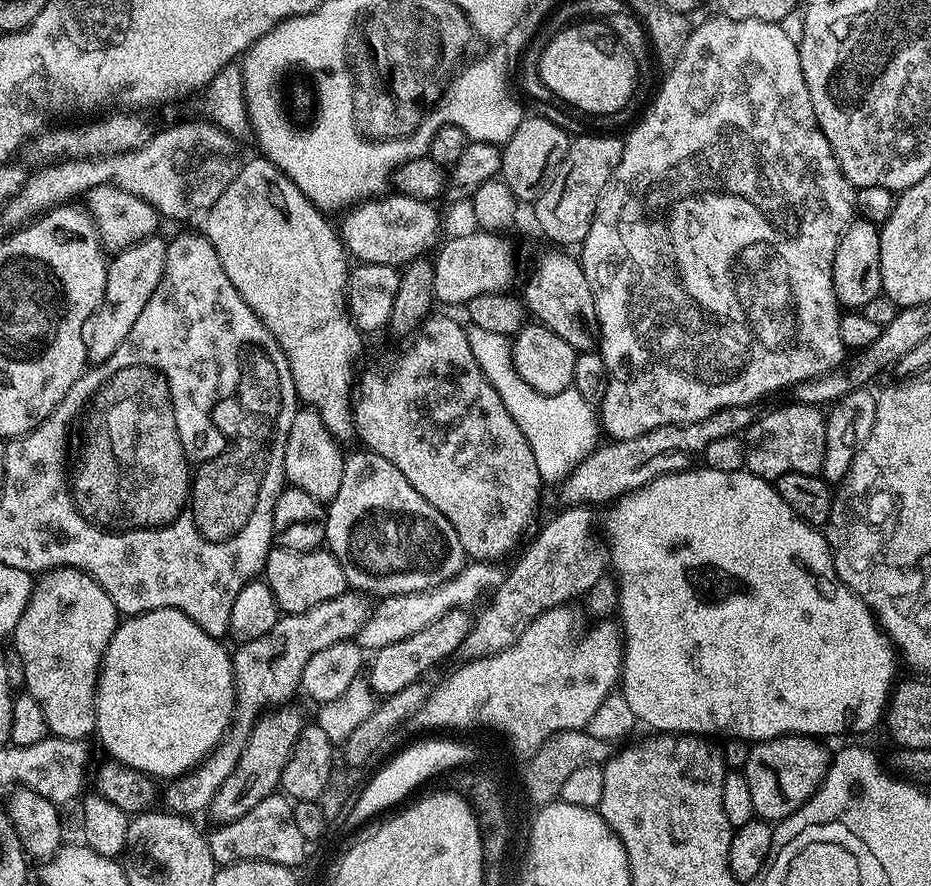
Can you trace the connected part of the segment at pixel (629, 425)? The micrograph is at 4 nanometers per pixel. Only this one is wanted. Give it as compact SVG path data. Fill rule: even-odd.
M713 14L709 20L702 21L700 25L697 23L693 27L691 34L688 35L686 50L682 50L682 58L673 68L667 69L665 76L668 77L661 82L660 89L657 90L656 97L652 100L652 105L644 112L644 117L641 120L639 117L627 133L629 136L626 136L624 140L622 158L618 162L618 166L614 166L614 170L598 198L598 206L592 219L590 234L586 234L583 245L578 252L580 265L584 267L586 274L586 282L590 282L594 294L594 310L598 325L598 351L600 357L604 359L604 365L608 371L604 397L600 399L598 405L598 424L603 431L605 428L609 432L609 437L612 440L638 438L643 432L671 424L698 422L702 418L710 418L710 414L714 414L720 408L742 406L743 404L752 406L755 405L755 400L760 400L763 396L770 395L771 392L780 392L783 388L788 387L791 389L793 386L801 384L803 380L815 380L817 376L825 376L828 372L837 371L845 363L846 349L838 338L838 330L836 329L838 301L832 289L831 275L828 273L831 273L832 270L834 250L838 246L840 235L846 231L848 225L857 215L857 189L853 188L852 183L842 174L842 170L830 150L830 142L826 142L826 134L822 134L822 130L818 126L818 118L814 114L814 106L810 102L810 90L806 90L806 78L802 74L799 47L794 42L790 42L790 38L786 38L786 33L782 31L779 24L762 22L761 20L735 20L729 16ZM808 272L824 272L824 277L812 276L808 280Z

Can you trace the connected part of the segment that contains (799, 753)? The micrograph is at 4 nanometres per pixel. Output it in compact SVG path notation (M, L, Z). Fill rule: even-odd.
M779 736L777 740L761 740L749 747L743 773L759 819L785 820L816 793L830 763L830 752L820 744L823 743L819 739L810 736Z

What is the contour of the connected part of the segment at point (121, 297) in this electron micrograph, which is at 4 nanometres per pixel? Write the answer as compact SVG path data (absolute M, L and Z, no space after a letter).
M160 234L146 236L129 248L119 249L113 255L116 257L108 260L104 297L82 326L82 342L88 347L88 360L93 365L101 364L114 354L114 350L118 350L118 346L122 346L126 334L134 330L138 314L142 314L146 302L150 302L150 294L158 290L158 282L166 266L168 249L168 240L162 236Z

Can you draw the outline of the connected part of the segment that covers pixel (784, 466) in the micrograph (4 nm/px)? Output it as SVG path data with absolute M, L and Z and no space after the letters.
M791 403L765 416L757 415L743 437L747 471L761 476L763 480L775 482L782 474L817 474L823 469L826 454L825 413L814 404Z

